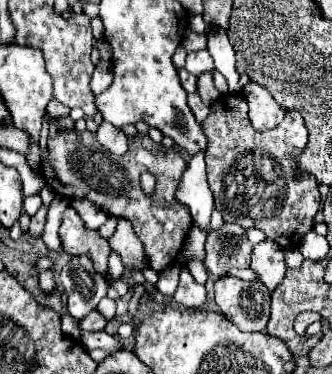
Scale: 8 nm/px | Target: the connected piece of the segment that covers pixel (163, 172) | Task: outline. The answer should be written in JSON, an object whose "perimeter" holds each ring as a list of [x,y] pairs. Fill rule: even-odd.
{"perimeter":[[[58,131],[56,137],[48,137],[48,161],[40,165],[42,169],[42,177],[48,183],[48,187],[62,195],[62,197],[86,197],[90,201],[94,201],[98,207],[102,207],[110,217],[122,217],[128,219],[134,227],[134,233],[142,239],[144,249],[146,249],[146,257],[150,267],[160,273],[164,271],[168,265],[172,265],[184,245],[184,239],[188,235],[188,229],[192,227],[192,217],[188,213],[186,207],[180,207],[174,201],[174,189],[180,183],[180,177],[186,169],[186,159],[176,151],[176,149],[166,149],[158,143],[154,143],[148,135],[144,133],[136,133],[134,137],[130,137],[130,147],[124,155],[112,155],[106,153],[106,149],[102,149],[102,145],[96,141],[96,135],[90,131]],[[142,171],[150,171],[156,177],[156,191],[152,197],[146,197],[140,189],[140,173]]]}

